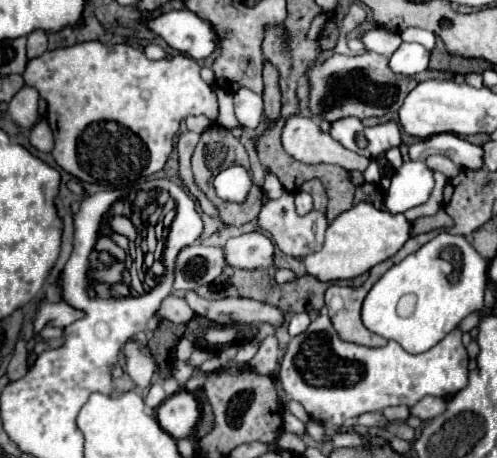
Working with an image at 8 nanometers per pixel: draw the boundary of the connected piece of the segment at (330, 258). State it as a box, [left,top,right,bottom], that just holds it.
[303,202,413,282]

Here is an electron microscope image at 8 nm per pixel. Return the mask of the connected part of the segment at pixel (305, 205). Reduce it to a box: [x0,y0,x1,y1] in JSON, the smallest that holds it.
[295,192,313,214]

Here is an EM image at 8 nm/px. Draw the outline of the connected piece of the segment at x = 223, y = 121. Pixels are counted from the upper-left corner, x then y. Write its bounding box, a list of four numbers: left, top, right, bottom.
[215,88,242,129]

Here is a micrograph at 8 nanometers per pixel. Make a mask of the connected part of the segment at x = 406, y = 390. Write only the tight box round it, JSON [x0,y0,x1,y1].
[279,314,469,426]

